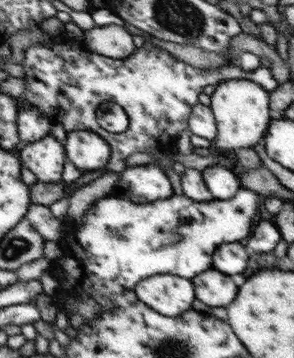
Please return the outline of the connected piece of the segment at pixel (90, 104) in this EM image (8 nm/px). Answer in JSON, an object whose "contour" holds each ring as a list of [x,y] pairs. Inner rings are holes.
{"contour":[[[66,33],[55,36],[55,44],[51,47],[32,45],[25,51],[22,67],[26,72],[24,80],[26,83],[26,91],[24,95],[17,99],[19,102],[19,110],[24,110],[28,105],[37,106],[47,117],[53,120],[54,124],[61,124],[67,133],[77,130],[94,131],[96,134],[102,135],[111,146],[111,161],[107,164],[108,171],[123,173],[126,167],[128,156],[136,154],[136,152],[150,153],[155,150],[172,153],[172,148],[176,146],[176,140],[180,136],[182,130],[189,130],[189,120],[193,111],[193,106],[198,104],[198,96],[204,92],[207,85],[216,86],[220,81],[247,78],[252,79],[256,84],[264,86],[268,92],[278,89],[278,80],[274,78],[272,69],[259,66],[253,71],[243,70],[238,63],[228,64],[218,69],[206,69],[205,72],[195,66],[190,66],[186,62],[182,62],[175,56],[172,56],[166,50],[152,45],[145,45],[136,49],[134,54],[128,58],[116,59],[102,56],[92,52],[88,46],[86,39],[82,41],[74,41],[70,39]],[[104,102],[112,102],[120,105],[126,112],[129,124],[128,128],[121,133],[108,132],[98,124],[98,108]]]}

